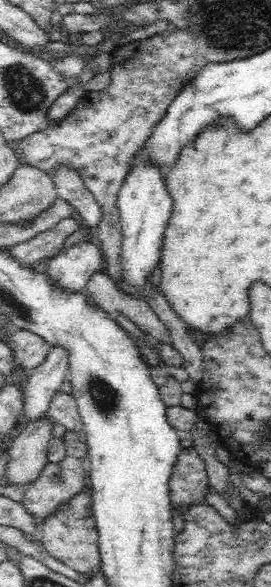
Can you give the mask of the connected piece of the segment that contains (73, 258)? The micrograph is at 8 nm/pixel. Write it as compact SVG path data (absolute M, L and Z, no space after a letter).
M85 241L63 249L52 257L46 272L59 289L84 292L91 275L103 271L103 263L101 247Z

